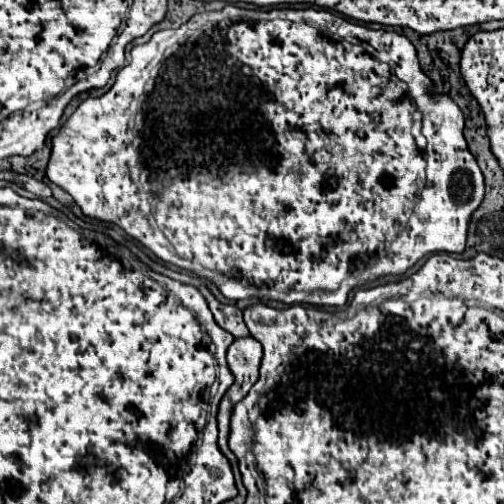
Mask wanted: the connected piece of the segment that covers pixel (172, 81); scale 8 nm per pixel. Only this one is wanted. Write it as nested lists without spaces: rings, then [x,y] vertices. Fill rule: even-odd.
[[[226,5],[222,11],[210,11],[210,13],[204,11],[204,13],[196,13],[194,17],[190,17],[190,19],[188,19],[184,25],[180,25],[178,29],[158,31],[158,33],[152,35],[152,39],[150,39],[148,43],[144,43],[144,45],[136,45],[136,47],[131,50],[132,61],[130,61],[130,65],[124,67],[122,71],[118,71],[118,75],[116,75],[116,85],[110,87],[110,89],[108,89],[104,95],[100,95],[100,97],[88,97],[88,99],[84,99],[84,101],[78,105],[78,109],[72,113],[72,117],[66,121],[66,127],[62,127],[60,133],[58,133],[56,137],[52,137],[52,153],[50,153],[50,161],[48,161],[48,167],[46,167],[46,175],[48,175],[48,179],[50,179],[52,183],[56,183],[58,187],[62,187],[66,193],[70,193],[72,199],[78,203],[78,207],[82,209],[82,213],[84,213],[86,217],[100,219],[100,221],[114,223],[114,225],[122,227],[130,237],[138,239],[144,247],[148,247],[154,255],[158,255],[163,263],[173,264],[181,270],[189,273],[196,273],[196,275],[200,275],[200,277],[210,279],[214,285],[218,285],[220,293],[222,293],[226,299],[234,299],[234,301],[238,301],[238,299],[258,299],[258,301],[280,301],[280,303],[284,303],[288,306],[293,304],[306,304],[318,307],[325,306],[340,308],[344,307],[344,303],[348,301],[348,294],[350,291],[366,282],[375,281],[384,275],[402,275],[402,273],[406,273],[406,269],[414,267],[420,259],[424,259],[424,257],[432,255],[432,253],[438,253],[438,251],[462,253],[462,251],[466,249],[466,233],[468,233],[470,217],[472,217],[472,213],[480,207],[480,203],[482,203],[482,199],[484,199],[484,177],[482,177],[482,171],[480,171],[480,167],[478,167],[474,155],[468,151],[466,139],[464,139],[464,135],[462,135],[462,131],[464,131],[464,115],[462,115],[462,111],[458,109],[458,105],[456,105],[448,95],[442,95],[442,93],[434,93],[434,91],[432,91],[434,83],[432,83],[430,77],[420,69],[420,61],[418,61],[418,55],[416,55],[414,45],[412,45],[404,35],[400,35],[400,33],[398,33],[398,35],[390,35],[390,33],[366,35],[366,33],[368,33],[366,27],[356,25],[356,29],[352,29],[352,33],[350,33],[350,39],[352,39],[352,41],[370,41],[370,45],[374,45],[374,55],[380,59],[380,61],[378,61],[378,59],[376,59],[374,55],[370,55],[360,43],[352,43],[352,41],[348,41],[348,39],[344,39],[344,37],[340,37],[340,35],[334,35],[334,33],[330,33],[330,31],[322,31],[322,29],[318,29],[318,27],[312,27],[312,25],[306,23],[306,21],[290,21],[290,19],[272,17],[272,15],[278,15],[278,13],[262,13],[262,9],[256,11],[256,9],[242,9],[242,7],[236,7],[236,5]],[[216,25],[220,27],[220,31],[222,31],[222,27],[224,27],[224,31],[222,31],[220,35],[218,35],[216,29],[214,29]],[[150,119],[154,121],[152,141],[146,141],[146,149],[142,149],[142,137],[146,137],[146,133],[150,133]],[[404,227],[406,227],[404,243],[396,243],[396,245],[390,249],[390,245],[398,239],[398,235],[404,231]]]

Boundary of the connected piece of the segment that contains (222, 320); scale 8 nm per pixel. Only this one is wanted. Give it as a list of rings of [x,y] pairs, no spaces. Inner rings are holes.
[[[202,283],[198,289],[202,291],[204,299],[206,299],[208,305],[210,305],[210,311],[212,311],[214,319],[218,321],[218,325],[220,325],[222,329],[226,329],[228,333],[232,333],[234,337],[246,337],[246,335],[250,335],[250,333],[248,333],[248,327],[246,327],[244,321],[242,321],[242,311],[240,311],[238,307],[218,303],[216,297],[204,287],[204,283]]]

